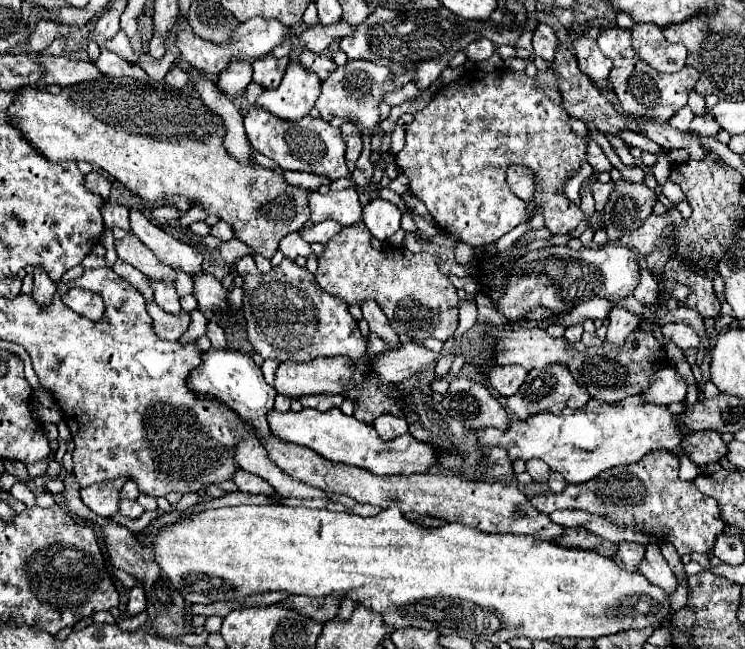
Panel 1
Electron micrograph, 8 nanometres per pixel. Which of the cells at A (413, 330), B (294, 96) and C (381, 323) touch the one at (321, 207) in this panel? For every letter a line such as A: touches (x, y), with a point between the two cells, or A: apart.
A: touches (352, 224)
B: apart
C: apart

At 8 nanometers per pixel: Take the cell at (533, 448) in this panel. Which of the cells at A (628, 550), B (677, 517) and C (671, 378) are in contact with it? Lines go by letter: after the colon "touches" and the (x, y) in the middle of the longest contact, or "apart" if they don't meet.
A: apart
B: touches (623, 464)
C: touches (650, 402)

